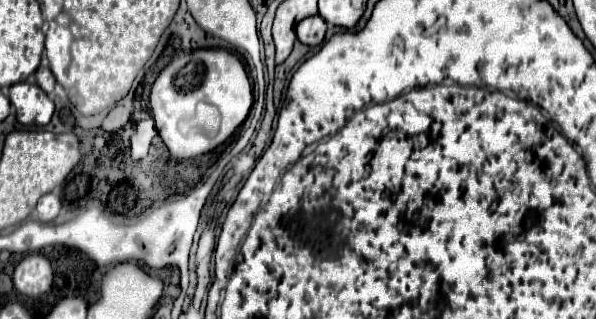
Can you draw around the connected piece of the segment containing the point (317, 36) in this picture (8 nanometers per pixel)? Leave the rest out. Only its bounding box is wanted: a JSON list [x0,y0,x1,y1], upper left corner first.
[296,16,326,46]

